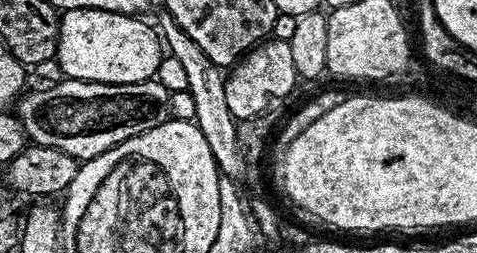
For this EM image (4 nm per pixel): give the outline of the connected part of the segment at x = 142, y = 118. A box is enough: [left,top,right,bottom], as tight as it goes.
[17,77,171,160]

